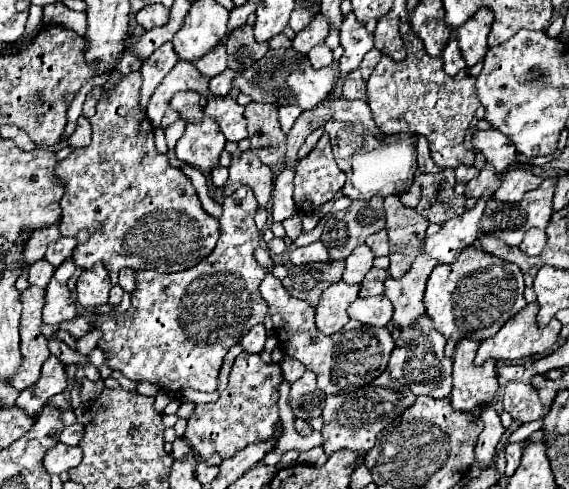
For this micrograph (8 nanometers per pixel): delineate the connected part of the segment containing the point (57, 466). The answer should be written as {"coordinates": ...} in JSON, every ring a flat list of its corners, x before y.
{"coordinates":[[57,443,55,447,47,449,45,453,45,459,43,459,43,465,47,469,47,473,63,473,71,467,77,467,81,463,81,449,79,447,69,447,69,445,61,445]]}

